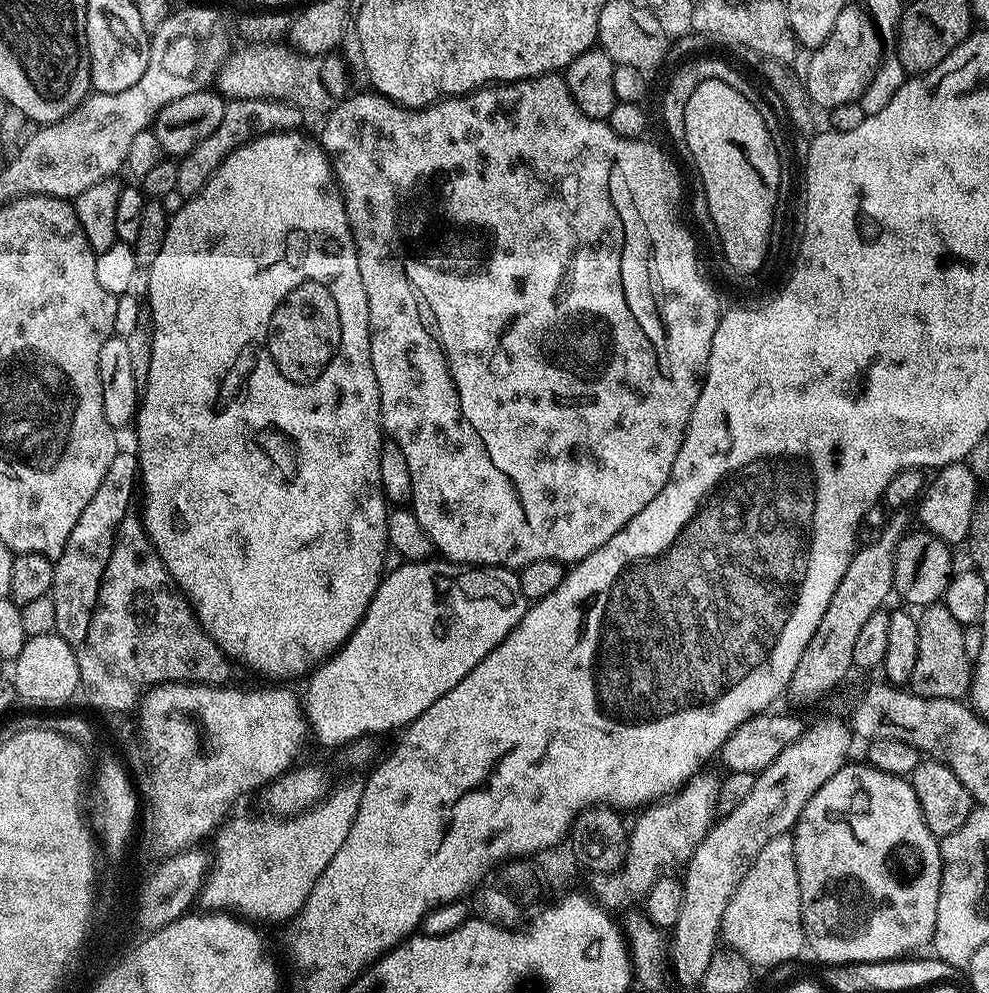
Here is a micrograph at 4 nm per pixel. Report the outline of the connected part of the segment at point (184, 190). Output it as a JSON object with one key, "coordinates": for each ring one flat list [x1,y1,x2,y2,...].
{"coordinates":[[228,100,224,106,222,122,218,122,214,134,210,138,202,138,194,150,179,157,176,169,178,170,178,182,175,195,180,198,191,198,200,193,210,182,210,178,244,144,258,139,259,136,270,136,274,132,290,132,299,129,301,109,295,103,283,100]]}

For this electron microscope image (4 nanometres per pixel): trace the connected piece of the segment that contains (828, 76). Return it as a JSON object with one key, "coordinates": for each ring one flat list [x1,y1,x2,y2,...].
{"coordinates":[[844,8,842,14,838,14,838,22,834,22,834,30,830,30,830,38,826,38,824,45,809,55,812,57,808,60,808,73,803,74,802,81,807,99,816,108,818,106,823,110,830,110,834,106,859,101,860,95,885,59,880,32,876,29,875,22,867,16,869,13,861,8]]}

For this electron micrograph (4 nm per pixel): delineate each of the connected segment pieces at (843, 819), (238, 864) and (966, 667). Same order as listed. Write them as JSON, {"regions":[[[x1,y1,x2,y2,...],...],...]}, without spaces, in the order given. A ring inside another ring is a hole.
{"regions":[[[849,762,826,782,806,802,802,814,798,818,794,831,791,833,794,846,794,858,798,870,798,886,800,887,800,913,804,923,804,938,807,947,826,966,850,963,878,963,881,960,894,960,905,954,915,953,915,948,927,945,934,934,934,926,938,918,938,894,940,893,940,875,943,860,940,859,940,840,926,826,922,818,922,810,918,806,918,798,914,794,911,783,905,777,886,774,867,763]],[[348,784,324,797,316,807,293,818,267,818,268,820,232,820,220,825,214,833,216,849,210,852,210,867,200,889,198,904,212,914,231,914,248,922,261,920,264,924,280,924,297,916,306,902,314,882,322,878,322,870,330,866,334,854,338,854,354,818,358,818,361,785]],[[943,602,921,607,916,621,918,626,918,654,914,662,911,691,926,698,960,700,969,695,972,687,973,657,968,656,965,625,960,624]]]}

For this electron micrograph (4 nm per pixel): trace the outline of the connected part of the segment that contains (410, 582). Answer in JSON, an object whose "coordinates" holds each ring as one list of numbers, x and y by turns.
{"coordinates":[[433,558,424,560,421,564,406,562,398,570,387,573,380,581,378,590,374,594,362,622,352,631,349,640,307,677,308,689,302,692,302,707,304,715,308,718,311,733,315,739,317,736,326,747,336,748,339,744,346,743,345,745,347,745,349,742,356,742,367,737,364,736,367,732,392,732,395,728,397,730,407,728,422,713,430,710,430,706,434,706,434,702,438,702,438,698,442,698,442,694,446,694,446,690,454,690,454,686,458,686,458,682,462,682,462,678,466,678,466,674,470,674,470,670,474,670,474,666,478,666,478,662,482,662,482,658,486,658,486,654,490,654,490,650,494,650,494,646,503,642,506,634,510,634,510,630,514,630,514,626,518,626,529,603,530,601,522,594,519,575,511,568,453,564,443,558]]}

